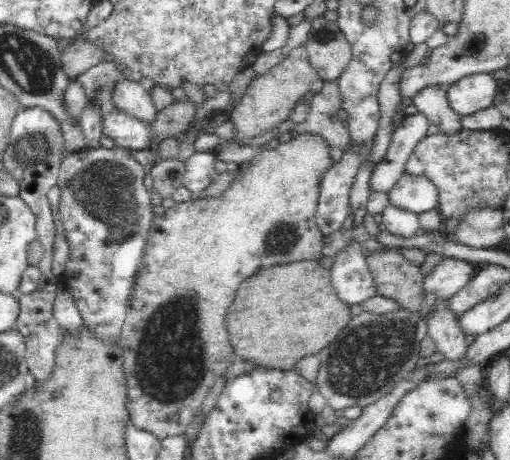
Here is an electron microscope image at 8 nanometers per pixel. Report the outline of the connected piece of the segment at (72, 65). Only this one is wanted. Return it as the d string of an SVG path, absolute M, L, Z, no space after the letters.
M87 39L77 41L61 51L61 66L69 78L77 78L90 67L107 59L107 50L96 47Z

